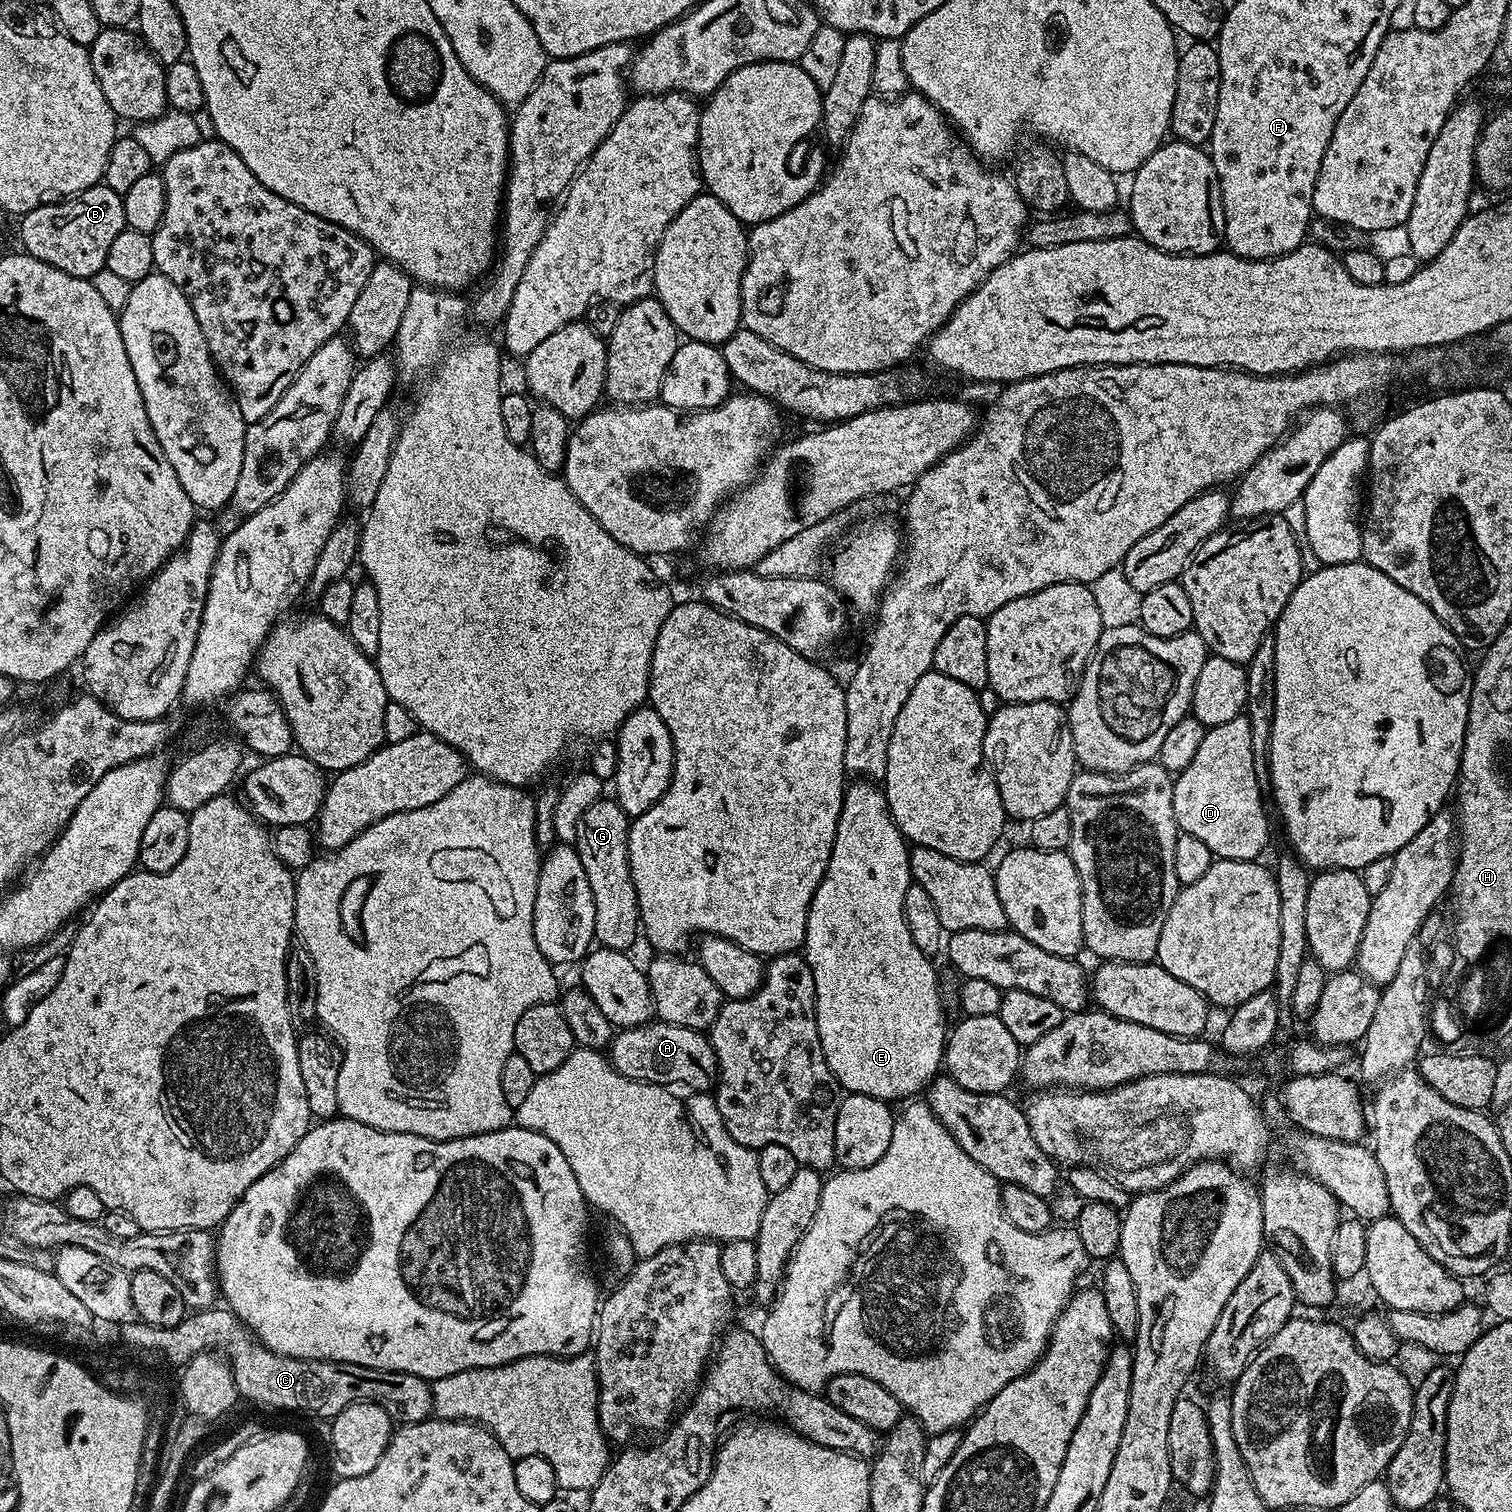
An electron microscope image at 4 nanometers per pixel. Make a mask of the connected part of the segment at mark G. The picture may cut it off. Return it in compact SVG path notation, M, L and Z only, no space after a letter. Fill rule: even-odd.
M601 798L582 814L577 824L574 847L578 858L582 858L586 878L590 878L590 894L594 894L594 940L601 948L631 949L642 928L634 878L630 874L629 823L629 816L615 799Z

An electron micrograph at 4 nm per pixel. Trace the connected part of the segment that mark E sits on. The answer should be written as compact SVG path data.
M860 778L852 783L849 783L847 787L845 787L844 801L842 802L840 817L836 823L836 837L834 838L834 846L832 847L832 853L830 854L828 869L822 878L822 882L818 886L818 890L814 894L812 905L808 911L808 921L806 922L806 934L804 935L804 943L802 945L802 955L804 957L804 961L806 961L806 963L810 966L810 970L814 974L814 990L816 991L816 1021L818 1022L818 1038L822 1042L822 1054L824 1055L824 1061L830 1066L832 1073L836 1075L836 1081L840 1084L841 1089L843 1089L843 1091L848 1094L857 1092L858 1094L866 1094L870 1098L878 1098L879 1100L887 1100L889 1102L895 1102L895 1100L904 1099L904 1101L907 1101L909 1098L912 1098L907 1098L907 1096L912 1096L915 1094L915 1092L923 1093L925 1089L927 1089L928 1085L936 1079L944 1063L946 1024L944 1028L944 1004L942 1001L940 1001L940 980L938 977L936 977L936 968L934 965L932 965L933 961L926 954L922 954L922 950L918 950L918 946L914 946L914 942L910 938L910 930L906 926L906 922L903 919L904 911L902 910L902 902L906 902L906 890L908 889L909 884L913 883L910 862L908 861L908 853L910 848L906 843L903 834L901 834L898 830L898 826L894 821L892 821L892 815L888 809L886 798L884 797L884 789L879 783L873 782L868 778Z

